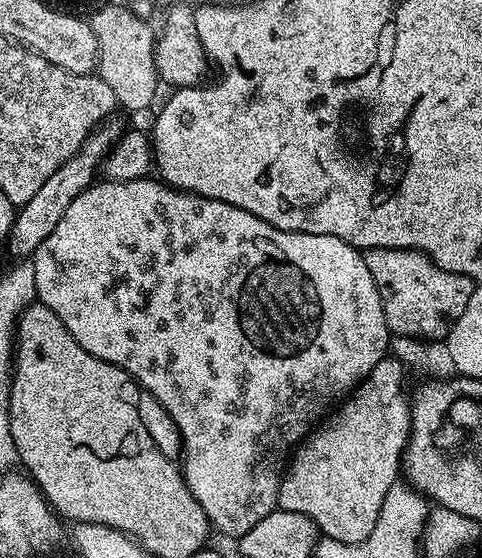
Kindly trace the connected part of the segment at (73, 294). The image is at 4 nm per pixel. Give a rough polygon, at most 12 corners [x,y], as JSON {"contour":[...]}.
{"contour":[[89,185],[36,301],[244,536],[388,355],[360,249]]}

